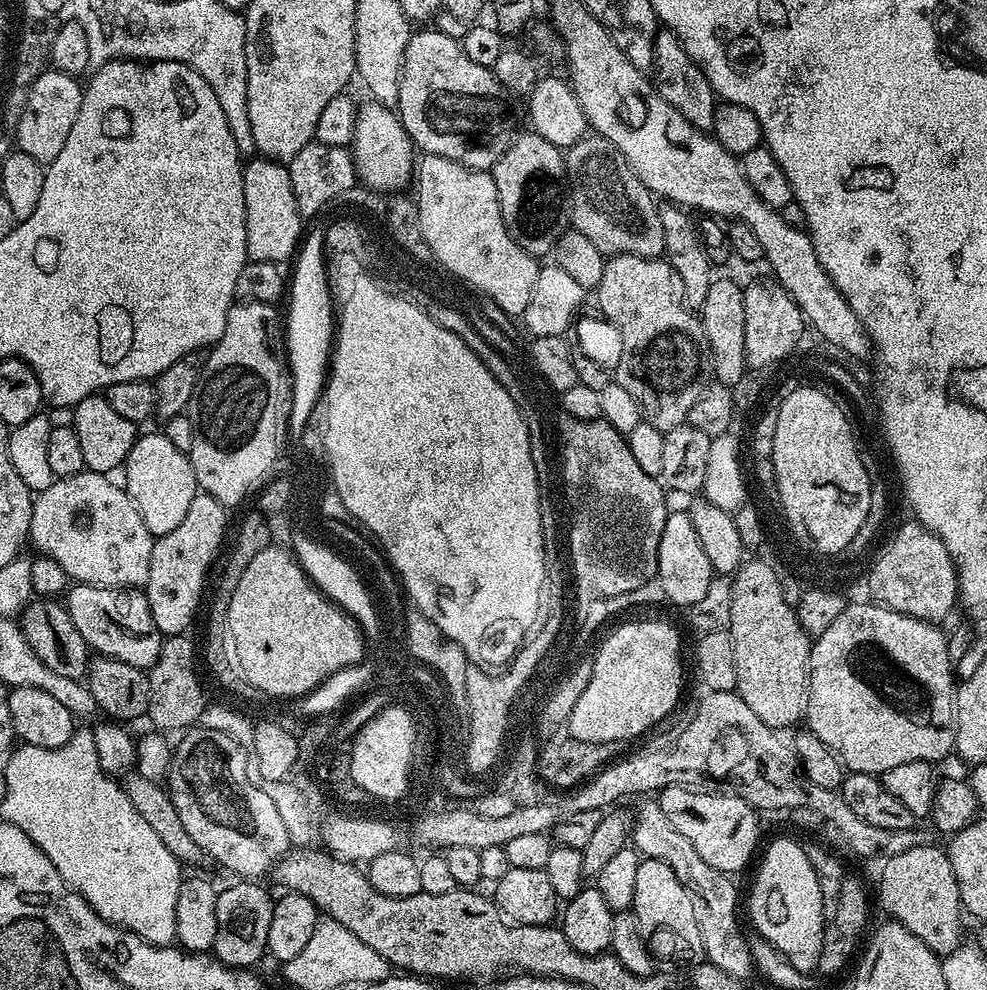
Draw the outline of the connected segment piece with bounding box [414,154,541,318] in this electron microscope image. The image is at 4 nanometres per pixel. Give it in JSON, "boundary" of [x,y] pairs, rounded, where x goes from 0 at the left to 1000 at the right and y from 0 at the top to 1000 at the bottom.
{"boundary":[[[430,156],[424,162],[419,190],[420,186],[427,238],[438,255],[439,264],[468,288],[499,303],[513,318],[530,320],[548,268],[513,232],[505,208],[505,188],[501,188],[497,173],[473,170],[444,156]]]}

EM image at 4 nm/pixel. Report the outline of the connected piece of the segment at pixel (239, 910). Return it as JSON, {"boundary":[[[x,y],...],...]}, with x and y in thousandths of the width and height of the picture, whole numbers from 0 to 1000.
{"boundary":[[[241,889],[239,893],[220,902],[221,936],[215,957],[218,969],[228,977],[249,980],[271,963],[272,940],[278,915],[277,904],[257,889]]]}

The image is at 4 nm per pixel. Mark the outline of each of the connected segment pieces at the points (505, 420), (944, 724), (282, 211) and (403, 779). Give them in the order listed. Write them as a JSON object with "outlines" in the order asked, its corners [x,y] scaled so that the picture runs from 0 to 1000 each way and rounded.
{"outlines":[[[[366,285],[361,287],[361,297],[355,299],[355,306],[353,307],[353,316],[351,316],[351,327],[342,331],[339,336],[338,343],[344,346],[344,361],[337,363],[334,368],[334,375],[330,380],[330,391],[326,397],[326,416],[328,412],[328,457],[330,468],[333,471],[336,482],[335,492],[339,493],[342,500],[347,503],[347,507],[351,511],[351,515],[355,515],[355,519],[359,522],[362,530],[366,534],[378,537],[379,540],[385,544],[383,546],[384,553],[387,555],[388,561],[395,567],[396,573],[399,575],[404,589],[407,591],[408,597],[411,599],[412,605],[416,607],[420,613],[426,615],[431,626],[440,628],[440,632],[444,632],[444,636],[448,636],[448,640],[452,644],[456,644],[464,653],[468,653],[472,665],[476,671],[482,671],[483,674],[491,677],[507,677],[519,670],[524,659],[531,651],[534,639],[540,637],[541,631],[539,629],[543,626],[543,621],[547,618],[549,607],[547,605],[547,533],[543,533],[547,528],[547,509],[546,509],[546,485],[543,484],[543,478],[539,475],[539,465],[533,463],[535,456],[535,444],[531,444],[531,428],[527,428],[529,423],[526,418],[525,410],[518,402],[515,395],[507,389],[505,382],[501,382],[497,377],[495,369],[488,363],[486,365],[487,357],[485,355],[476,354],[476,349],[472,349],[472,345],[468,345],[468,341],[464,341],[460,337],[456,337],[456,333],[448,333],[448,329],[444,329],[444,325],[440,325],[437,321],[428,314],[425,309],[418,307],[416,302],[410,301],[408,298],[403,303],[393,303],[387,301],[386,295],[381,295],[377,292],[377,287]]],[[[878,608],[879,610],[860,609],[849,620],[848,626],[843,629],[836,638],[823,646],[823,660],[819,670],[819,718],[817,720],[818,738],[829,741],[837,754],[847,764],[851,765],[851,771],[859,780],[876,780],[882,784],[894,782],[898,778],[904,778],[906,774],[914,774],[914,770],[926,770],[938,768],[947,770],[961,763],[966,759],[969,746],[969,691],[965,687],[965,675],[967,668],[960,660],[960,642],[955,638],[955,633],[939,626],[931,626],[925,622],[919,622],[913,618],[907,618],[905,614],[898,614],[891,608]]],[[[255,160],[247,166],[247,207],[249,208],[249,248],[251,249],[251,262],[261,265],[274,265],[287,268],[288,263],[295,264],[301,258],[302,247],[306,242],[304,225],[306,219],[302,212],[302,204],[298,204],[298,192],[294,188],[294,176],[291,169],[282,162],[268,162]]],[[[393,716],[389,723],[379,725],[377,731],[369,734],[368,741],[363,741],[361,768],[357,768],[357,780],[361,780],[361,788],[369,792],[369,796],[385,800],[385,804],[402,805],[403,802],[413,800],[413,785],[419,780],[415,776],[418,742],[415,724],[409,723],[407,717]]]]}

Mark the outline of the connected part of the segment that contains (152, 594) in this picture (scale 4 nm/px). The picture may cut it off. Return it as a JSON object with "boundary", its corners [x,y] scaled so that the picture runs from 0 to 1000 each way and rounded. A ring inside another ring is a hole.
{"boundary":[[[201,499],[197,507],[193,507],[193,516],[188,523],[184,523],[184,528],[172,535],[172,539],[155,544],[148,601],[152,620],[156,620],[156,630],[160,632],[163,643],[185,642],[191,637],[190,633],[203,614],[211,573],[216,573],[228,547],[230,532],[229,514],[217,502]]]}

